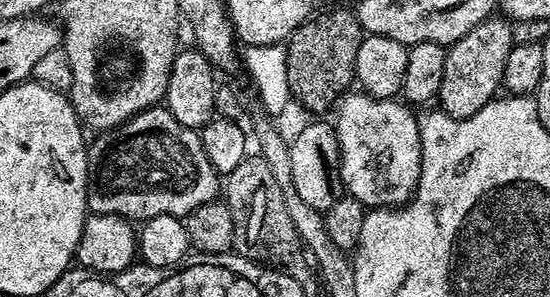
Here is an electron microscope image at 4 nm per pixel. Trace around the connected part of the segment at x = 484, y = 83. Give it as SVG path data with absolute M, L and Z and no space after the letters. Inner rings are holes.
M493 16L469 31L464 38L447 47L444 60L443 81L437 94L439 109L457 120L471 117L491 100L501 89L505 63L514 47L511 23L502 16Z

